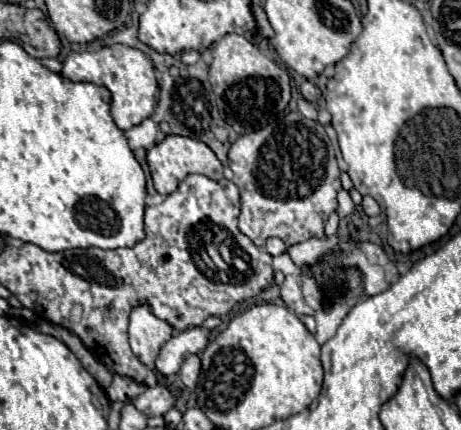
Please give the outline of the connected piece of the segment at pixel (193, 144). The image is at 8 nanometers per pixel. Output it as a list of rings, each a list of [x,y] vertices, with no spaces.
[[[167,136],[163,142],[155,144],[149,152],[147,152],[147,162],[149,162],[149,170],[153,176],[153,184],[155,190],[163,196],[173,194],[177,190],[177,186],[185,180],[185,176],[189,174],[203,174],[211,180],[221,180],[223,178],[223,164],[219,162],[219,158],[215,156],[215,152],[201,140],[195,138],[185,138],[185,136]]]

